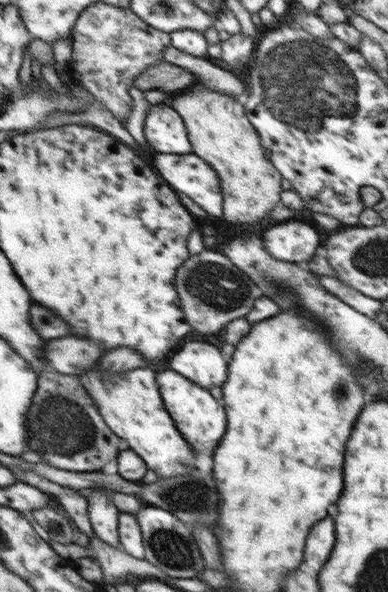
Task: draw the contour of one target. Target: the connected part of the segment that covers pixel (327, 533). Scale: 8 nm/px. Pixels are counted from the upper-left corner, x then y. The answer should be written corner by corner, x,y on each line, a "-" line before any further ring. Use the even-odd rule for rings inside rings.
325,518
317,522
311,528
311,534
307,538
305,546
305,564
311,568
309,573
316,575
325,566
330,552
333,550
336,541
336,528
333,524
333,518

